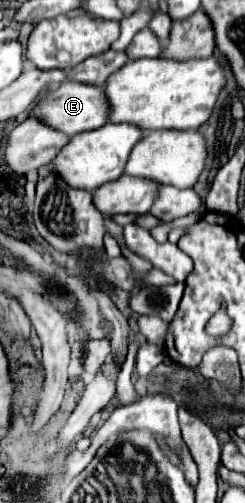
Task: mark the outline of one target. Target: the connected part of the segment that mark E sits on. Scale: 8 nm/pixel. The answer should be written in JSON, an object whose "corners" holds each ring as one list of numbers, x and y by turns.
{"corners":[[64,81,58,89,50,89,50,93,46,93,46,97,38,101,38,105,34,105,30,117,38,117,40,121,46,121,46,125,50,125,52,129,58,129,72,137,74,133,84,133,102,127,108,121,108,113,110,105,106,101,104,89,82,85,76,81]]}

